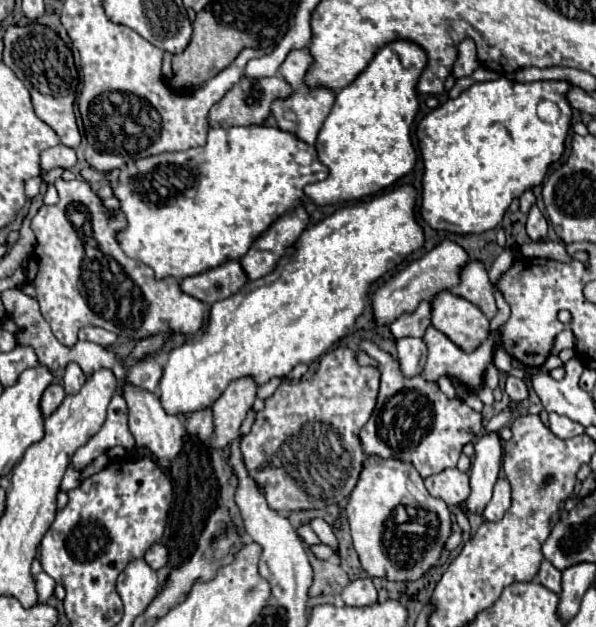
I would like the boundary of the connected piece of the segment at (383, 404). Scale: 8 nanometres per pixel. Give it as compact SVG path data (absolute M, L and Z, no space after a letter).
M363 340L361 342L361 350L369 352L369 356L373 356L375 360L381 362L383 370L381 370L381 388L379 388L379 398L377 398L377 406L369 418L369 422L363 426L363 430L359 432L359 438L361 438L361 444L363 444L363 450L365 454L379 454L383 458L389 458L389 456L397 456L399 460L405 460L405 462L411 462L419 474L423 478L427 476L433 476L433 474L439 474L443 472L445 468L455 468L457 466L457 460L461 456L461 448L467 444L467 442L473 442L477 432L481 432L481 414L471 410L463 400L449 400L437 384L433 382L427 382L423 380L421 376L415 376L415 378L403 378L401 370L399 370L399 362L385 354L383 350L377 348L377 344L369 342L369 340Z

